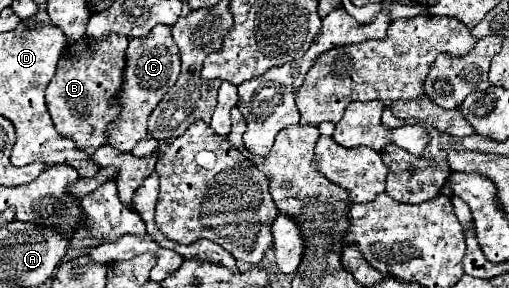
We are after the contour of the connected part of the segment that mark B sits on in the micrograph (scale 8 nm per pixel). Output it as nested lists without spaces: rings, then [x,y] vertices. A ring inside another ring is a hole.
[[[110,35],[106,39],[90,39],[76,41],[76,45],[68,45],[58,61],[56,75],[46,87],[46,105],[52,115],[56,129],[74,139],[74,143],[92,155],[98,147],[108,143],[108,125],[120,117],[120,105],[116,105],[116,97],[122,89],[122,71],[126,61],[128,39]]]

